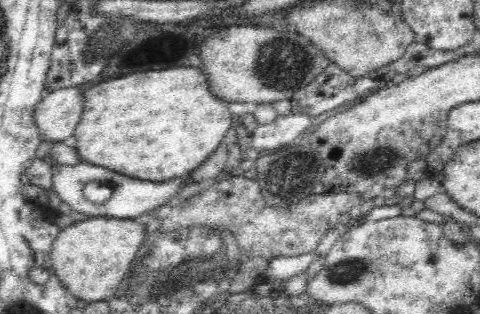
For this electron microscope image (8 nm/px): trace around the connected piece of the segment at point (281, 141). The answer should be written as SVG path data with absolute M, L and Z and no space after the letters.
M293 111L289 115L278 115L271 123L258 125L252 131L252 147L261 153L268 153L295 143L301 140L313 118L313 115Z

